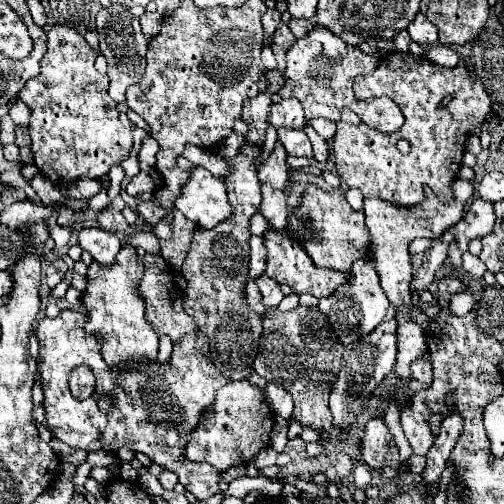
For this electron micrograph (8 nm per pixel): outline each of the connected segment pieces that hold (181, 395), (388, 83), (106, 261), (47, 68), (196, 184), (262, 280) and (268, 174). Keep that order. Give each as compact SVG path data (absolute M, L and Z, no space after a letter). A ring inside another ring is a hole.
M62 310L56 318L44 318L38 322L38 328L36 328L36 336L40 342L38 372L42 374L44 402L48 406L48 408L44 408L46 428L58 440L68 444L72 450L118 452L120 448L126 446L132 452L142 452L154 464L160 464L160 466L176 472L180 484L184 484L186 490L190 494L194 494L198 500L206 500L206 498L214 496L218 492L220 472L208 464L190 462L184 454L184 442L188 442L188 434L192 434L192 430L196 430L196 422L200 422L204 412L208 412L208 408L212 406L212 402L216 398L216 390L220 390L222 386L228 384L228 378L224 378L224 374L208 358L208 354L210 354L208 338L204 338L204 334L200 330L188 338L182 338L180 342L174 344L174 352L172 352L168 364L158 362L158 360L156 362L128 362L128 366L116 370L116 368L108 368L108 364L104 362L100 348L98 348L98 340L92 336L84 336L84 322L86 322L86 316L78 314L74 310ZM80 364L88 364L96 376L96 394L92 396L92 400L86 400L86 402L76 400L68 388L68 376ZM102 394L110 394L114 398L114 408L108 416L100 414L98 406L96 406L96 400Z
M392 52L380 60L380 66L372 74L356 78L354 96L356 100L386 96L398 104L406 120L400 130L386 134L372 130L356 112L344 108L332 140L334 168L338 176L350 188L358 188L364 198L380 198L400 208L420 206L426 198L422 190L424 184L430 186L442 202L454 202L452 182L460 170L470 130L478 128L484 116L492 110L492 100L488 98L484 84L472 76L468 58L460 58L454 68L444 68L408 52ZM446 96L450 96L450 102L442 108L442 98ZM400 138L412 144L410 154L398 152L396 142Z
M82 228L78 232L78 244L82 250L90 252L96 262L102 266L112 266L120 250L120 238L100 228Z
M52 26L40 74L30 78L18 96L32 110L28 130L34 164L56 186L84 176L98 180L130 156L132 130L118 120L116 102L108 96L108 82L108 76L96 72L94 50L88 42L72 28Z
M196 166L190 170L188 182L180 190L180 198L174 206L194 224L202 228L212 228L226 220L230 214L230 204L226 196L226 186L222 178L212 176L208 170Z
M262 274L260 278L254 280L256 286L260 288L260 294L262 294L262 302L266 308L276 308L280 304L280 300L284 298L282 290L280 290L280 284L272 278L268 278L266 274Z
M276 142L272 154L258 168L258 178L262 184L270 184L276 190L284 190L288 182L288 166L286 166L286 150Z

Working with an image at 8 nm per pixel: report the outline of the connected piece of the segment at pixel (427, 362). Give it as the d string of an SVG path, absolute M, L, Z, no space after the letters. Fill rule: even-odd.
M428 352L422 354L420 358L416 358L416 362L412 362L410 370L412 370L412 376L414 376L416 380L424 382L426 386L432 384L432 360L428 358Z

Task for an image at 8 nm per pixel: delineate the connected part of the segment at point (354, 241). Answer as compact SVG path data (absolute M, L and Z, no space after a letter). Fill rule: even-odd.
M310 184L302 198L302 204L288 216L286 230L294 234L310 254L310 258L320 268L334 268L342 272L352 272L352 262L356 258L368 256L368 228L364 224L364 214L354 212L346 202L344 194L324 192Z

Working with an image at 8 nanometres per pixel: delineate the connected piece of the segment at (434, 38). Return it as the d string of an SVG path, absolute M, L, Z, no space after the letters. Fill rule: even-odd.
M416 14L416 18L408 24L408 32L410 38L422 46L432 46L438 42L438 30L424 14Z

